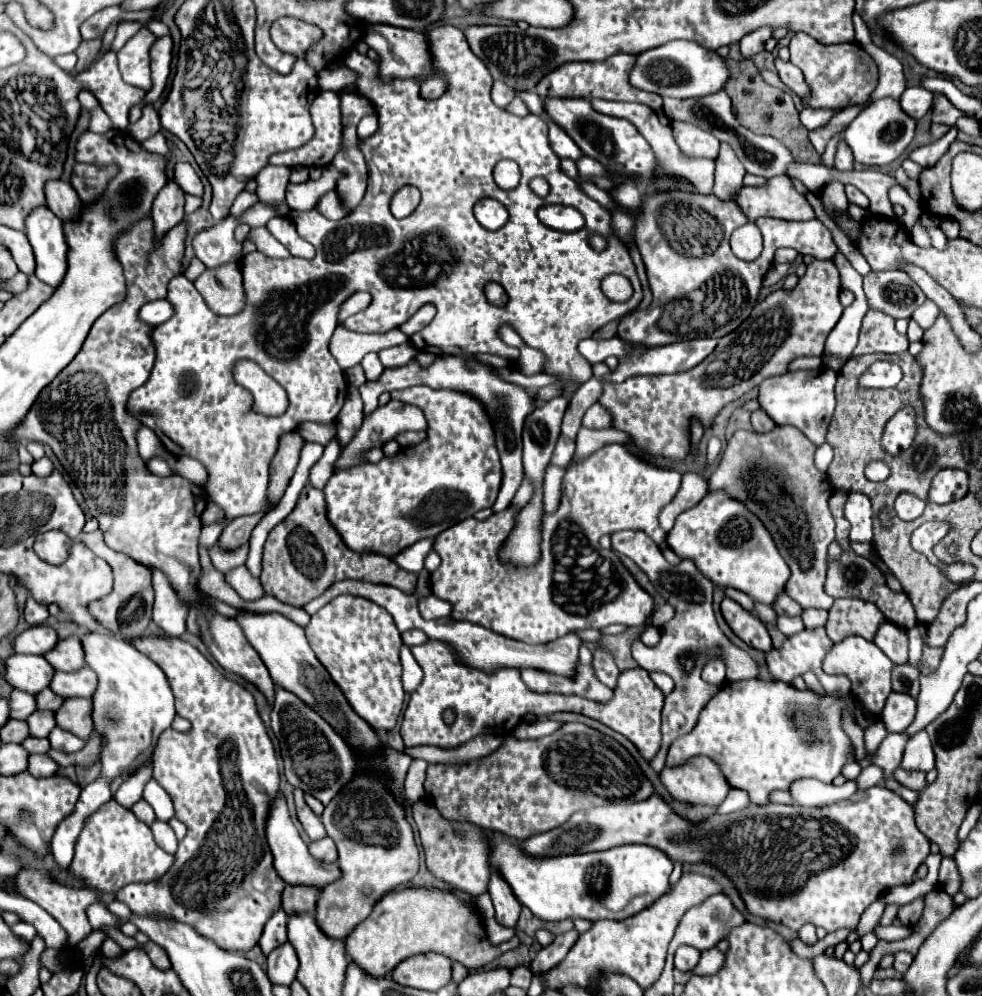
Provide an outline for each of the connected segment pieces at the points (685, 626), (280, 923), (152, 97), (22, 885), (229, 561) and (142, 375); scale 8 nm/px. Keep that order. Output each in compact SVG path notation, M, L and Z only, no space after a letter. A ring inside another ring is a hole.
M656 553L656 559L648 563L646 573L648 573L648 579L654 585L654 589L664 597L664 601L668 605L674 607L674 617L668 623L662 625L662 639L660 639L658 647L647 647L641 640L638 640L633 643L631 654L634 657L634 661L642 669L646 669L646 671L664 671L664 673L668 673L674 679L674 689L672 689L672 693L666 695L666 701L664 701L662 709L662 747L656 753L656 757L650 761L650 765L656 771L662 771L670 745L680 735L686 735L686 733L690 733L694 729L700 711L708 703L708 701L704 701L704 681L700 679L700 671L702 671L706 659L710 657L708 653L718 649L718 647L724 651L726 669L728 669L726 673L728 673L730 681L756 677L758 665L752 661L752 657L746 651L738 649L736 645L732 645L722 635L722 631L720 631L720 627L716 623L714 611L712 611L712 589L714 589L712 581L708 581L702 573L698 573L698 569L694 567L692 561L682 561L680 565L672 567L662 555L660 557L658 555L660 553ZM672 711L682 713L684 719L686 719L686 723L680 729L676 729L676 731L672 731L670 725L668 725L668 715Z
M278 909L278 913L272 917L272 921L266 923L260 943L258 943L262 947L264 955L268 955L272 949L286 943L286 925L288 925L288 915L284 913L284 909Z
M160 37L152 45L152 89L144 97L146 103L158 101L166 87L166 79L170 75L170 61L172 61L172 39L170 37Z
M22 871L20 875L14 877L14 887L20 895L36 901L40 907L44 907L52 917L56 917L56 921L60 921L60 925L66 929L68 933L68 945L74 947L76 943L80 943L90 931L90 923L86 917L86 907L92 905L96 901L96 891L92 889L72 889L72 887L62 887L58 883L52 881L52 877L48 877L42 871Z
M214 545L214 547L210 549L210 559L212 559L214 567L216 567L218 571L222 571L222 573L228 573L230 569L234 569L234 567L238 567L238 565L244 565L246 555L248 555L248 545L236 549L236 551L226 551L226 553L224 553L218 545Z
M148 219L136 223L136 227L116 241L116 255L124 267L128 289L124 303L108 309L96 325L92 325L84 349L80 349L72 363L40 391L38 401L12 431L12 437L16 441L50 445L62 467L82 491L90 515L98 519L106 545L142 565L160 569L168 577L178 599L186 603L188 609L198 611L200 639L218 665L256 685L272 705L274 681L258 653L246 641L238 623L216 613L202 601L208 595L200 589L202 567L198 559L198 535L202 529L200 513L206 507L206 491L178 473L170 477L150 473L138 455L134 439L140 421L126 411L128 395L146 383L156 357L150 341L152 327L138 319L138 309L148 301L166 297L168 281L180 273L184 233L186 227L180 223L162 239L162 245L154 245L152 219Z

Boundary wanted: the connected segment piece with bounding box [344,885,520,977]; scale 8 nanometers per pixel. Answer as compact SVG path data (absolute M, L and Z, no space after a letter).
M408 885L400 891L384 895L380 899L370 917L364 919L356 929L344 939L346 955L356 961L362 969L366 969L372 977L386 977L400 961L420 955L420 953L444 953L446 957L460 961L468 969L480 969L492 963L502 953L516 949L520 941L514 937L508 943L490 945L484 921L478 913L468 911L464 903L460 903L452 893L434 889L434 887L414 887Z

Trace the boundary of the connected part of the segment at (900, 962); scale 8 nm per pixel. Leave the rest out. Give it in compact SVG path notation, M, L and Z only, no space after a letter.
M900 951L900 953L896 953L894 969L896 969L900 975L904 975L904 973L908 971L908 967L912 965L912 961L914 961L914 955L912 955L912 953L908 953L908 951Z

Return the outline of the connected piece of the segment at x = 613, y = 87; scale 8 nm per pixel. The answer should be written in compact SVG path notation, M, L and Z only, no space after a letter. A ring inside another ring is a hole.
M612 55L606 61L600 63L586 63L586 61L570 61L568 65L560 65L556 67L552 73L546 75L546 79L542 79L536 86L538 95L545 99L546 97L560 98L578 98L586 97L586 99L610 99L610 101L636 101L636 103L644 103L648 107L652 107L654 111L662 109L662 97L656 93L646 93L640 91L636 87L630 85L628 81L628 69L632 69L632 61L636 61L636 55Z

